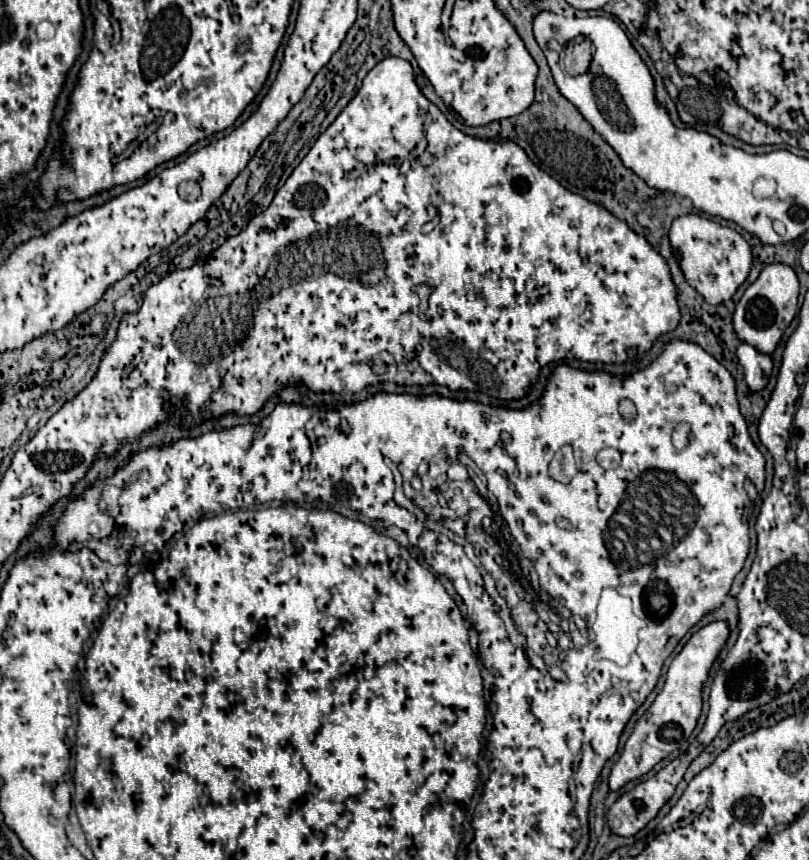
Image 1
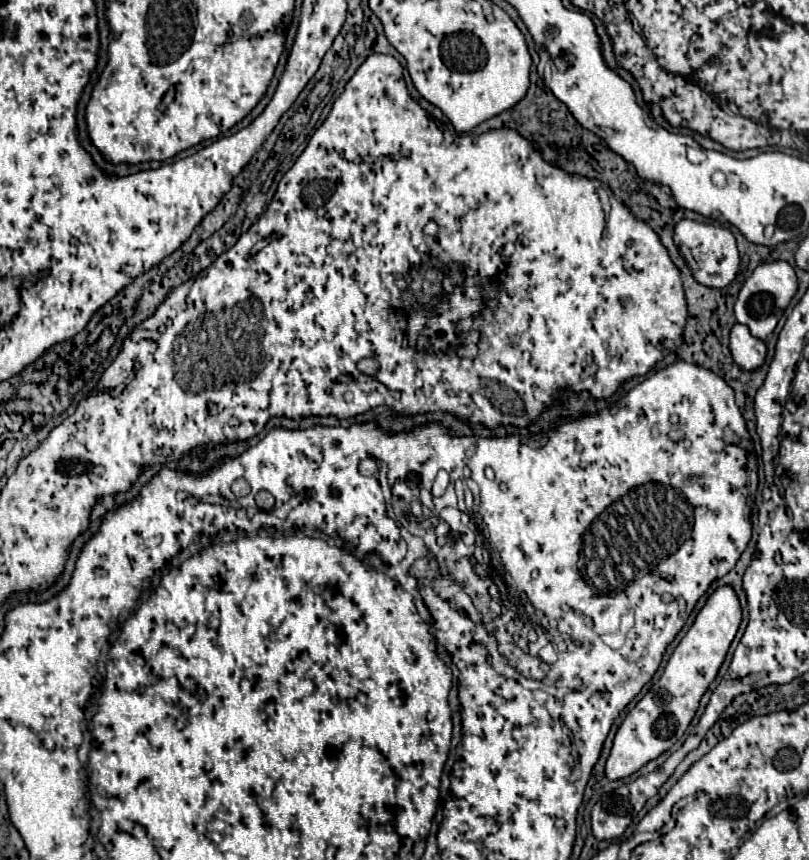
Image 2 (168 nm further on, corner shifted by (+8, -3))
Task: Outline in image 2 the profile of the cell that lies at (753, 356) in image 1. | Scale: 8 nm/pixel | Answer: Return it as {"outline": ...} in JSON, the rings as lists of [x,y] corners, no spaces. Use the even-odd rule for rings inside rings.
{"outline":[[[735,324],[735,328],[731,330],[729,350],[731,350],[733,362],[745,372],[755,372],[757,368],[761,368],[767,354],[763,340],[753,338],[749,334],[749,328],[741,324]]]}

